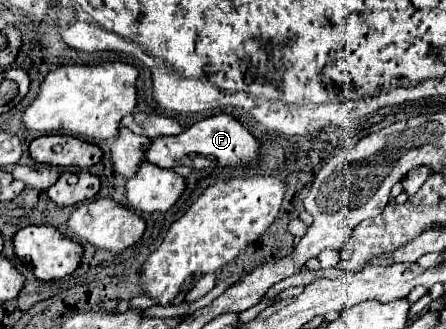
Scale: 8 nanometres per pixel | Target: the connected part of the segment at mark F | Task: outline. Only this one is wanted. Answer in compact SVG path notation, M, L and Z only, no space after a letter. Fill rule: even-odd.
M217 114L211 118L205 118L191 128L183 130L177 136L165 136L165 138L153 138L149 144L149 150L145 152L145 160L151 164L157 164L159 168L175 168L179 164L193 166L193 168L205 168L205 166L237 166L237 164L249 164L251 160L257 160L257 140L251 136L251 132L241 126L235 118L229 114ZM197 152L199 158L189 160L187 154Z

